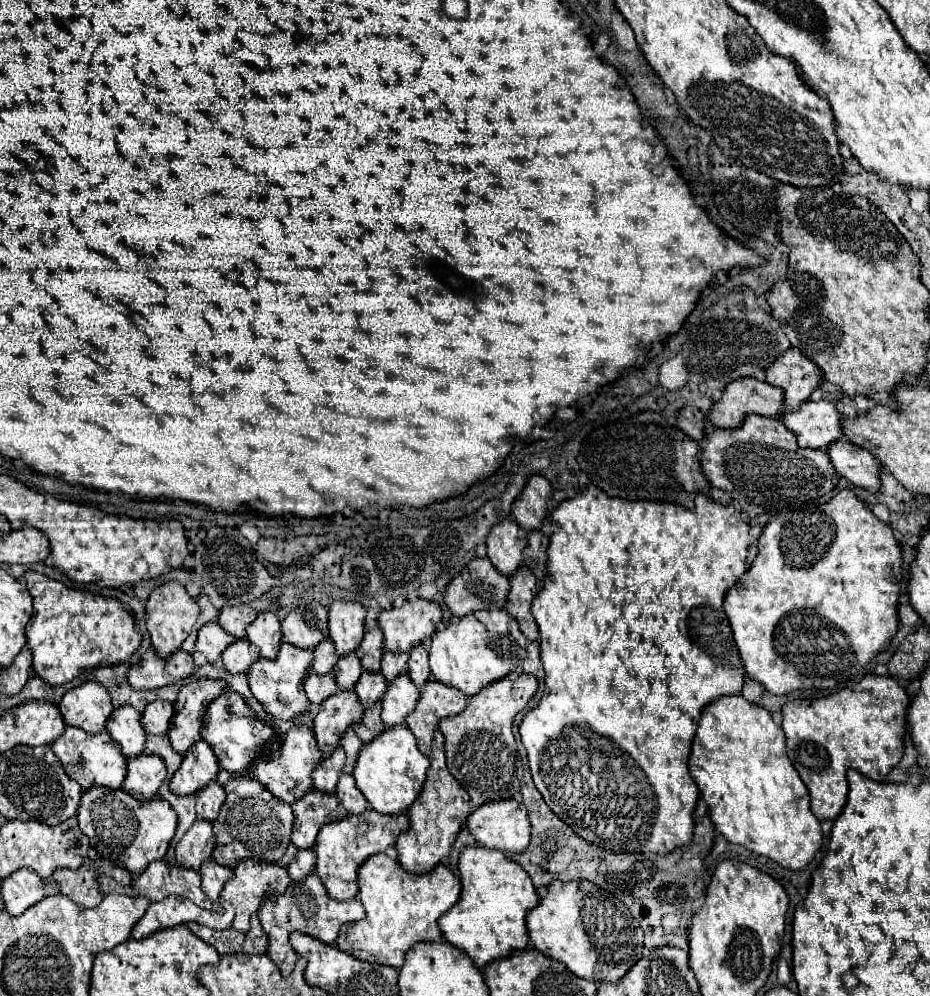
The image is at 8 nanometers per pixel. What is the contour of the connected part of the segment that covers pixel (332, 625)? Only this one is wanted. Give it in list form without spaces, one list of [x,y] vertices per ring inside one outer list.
[[[336,601],[330,607],[328,637],[336,645],[336,653],[344,657],[358,649],[364,637],[364,615],[366,609],[360,603]]]

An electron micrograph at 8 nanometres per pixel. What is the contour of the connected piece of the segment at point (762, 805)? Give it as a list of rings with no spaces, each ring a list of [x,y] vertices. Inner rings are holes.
[[[742,695],[716,699],[702,711],[690,753],[690,775],[702,791],[702,799],[708,803],[714,827],[730,843],[744,845],[790,871],[804,871],[822,849],[820,821],[810,811],[808,789],[788,759],[782,727],[772,721],[766,709],[752,705]]]

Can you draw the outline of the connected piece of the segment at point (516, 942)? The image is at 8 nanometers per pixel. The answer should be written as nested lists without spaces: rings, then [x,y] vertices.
[[[486,847],[462,849],[458,871],[462,881],[462,895],[458,903],[438,921],[444,939],[456,949],[462,949],[478,969],[496,959],[504,959],[518,949],[526,949],[526,913],[540,901],[530,875],[502,851]]]

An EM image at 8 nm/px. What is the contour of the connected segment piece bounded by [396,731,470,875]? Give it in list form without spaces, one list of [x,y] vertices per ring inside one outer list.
[[[440,731],[434,733],[430,763],[432,765],[428,769],[424,789],[408,811],[410,829],[404,831],[396,841],[396,851],[398,851],[400,865],[408,873],[414,873],[414,875],[432,871],[444,857],[450,855],[450,849],[452,849],[462,825],[464,825],[466,811],[470,811],[470,797],[468,797],[466,789],[462,789],[462,785],[458,785],[458,781],[446,769],[444,735]]]

